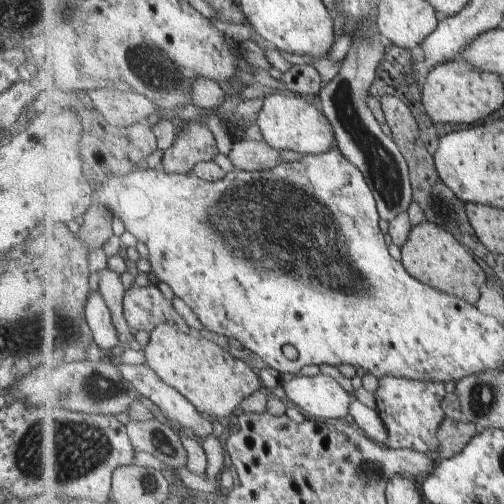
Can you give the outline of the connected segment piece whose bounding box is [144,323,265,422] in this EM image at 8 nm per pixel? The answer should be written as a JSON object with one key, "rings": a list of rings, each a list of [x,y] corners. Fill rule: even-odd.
{"rings":[[[161,323],[150,333],[150,343],[144,348],[146,364],[167,384],[186,396],[202,414],[228,421],[239,412],[245,398],[265,389],[256,369],[242,359],[231,356],[217,342],[207,340],[194,331],[182,332],[179,328]]]}

